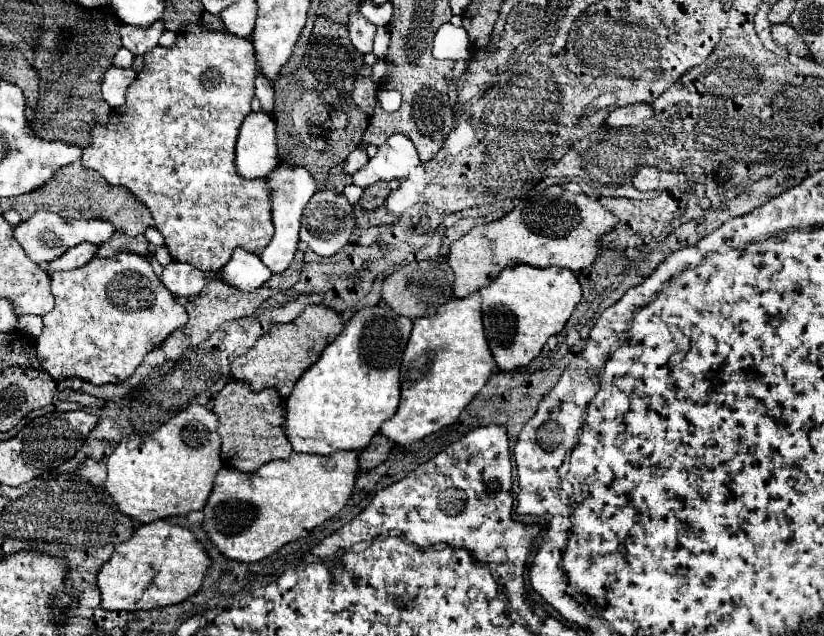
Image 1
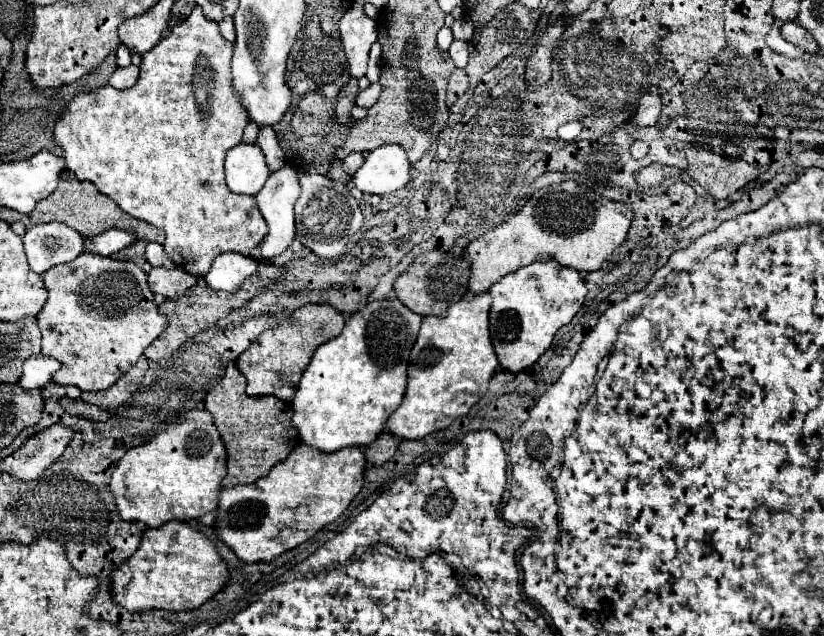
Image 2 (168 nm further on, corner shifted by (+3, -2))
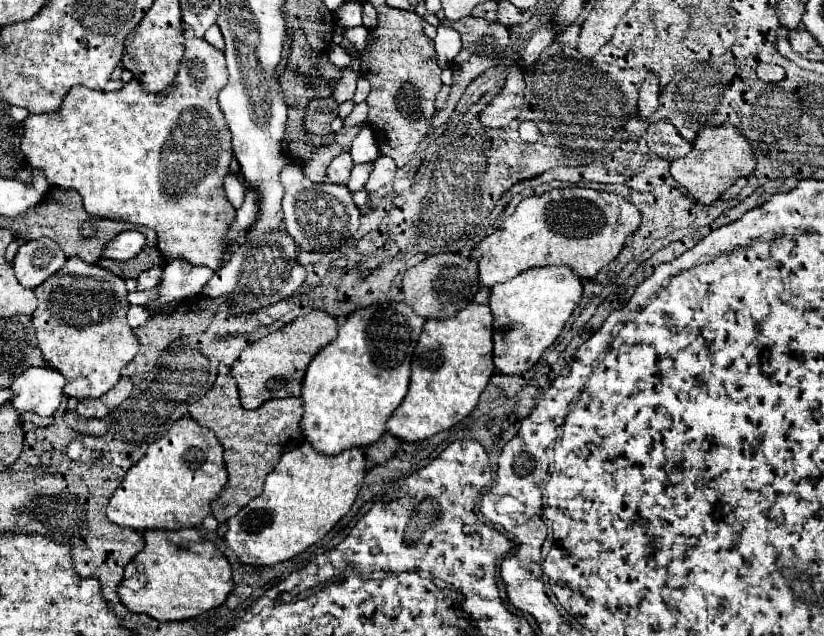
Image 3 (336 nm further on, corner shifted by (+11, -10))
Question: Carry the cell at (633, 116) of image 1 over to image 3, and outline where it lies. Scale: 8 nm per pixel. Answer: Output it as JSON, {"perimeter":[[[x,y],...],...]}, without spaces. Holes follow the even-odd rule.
{"perimeter":[[[648,75],[640,87],[638,97],[638,113],[642,119],[650,119],[658,109],[658,95],[660,95],[660,83],[656,75]]]}

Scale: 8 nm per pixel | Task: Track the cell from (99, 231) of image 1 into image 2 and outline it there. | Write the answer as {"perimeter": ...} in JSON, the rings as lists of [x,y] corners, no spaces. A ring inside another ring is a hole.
{"perimeter":[[[62,223],[36,225],[22,237],[24,251],[30,269],[44,275],[48,269],[74,261],[84,251],[84,239],[80,233]]]}

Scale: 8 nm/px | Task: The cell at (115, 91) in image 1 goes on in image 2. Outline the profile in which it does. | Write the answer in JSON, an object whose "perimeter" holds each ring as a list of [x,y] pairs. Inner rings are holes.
{"perimeter":[[[128,65],[128,67],[118,67],[112,77],[110,77],[110,85],[116,89],[126,89],[132,87],[138,81],[140,69],[136,65]]]}

